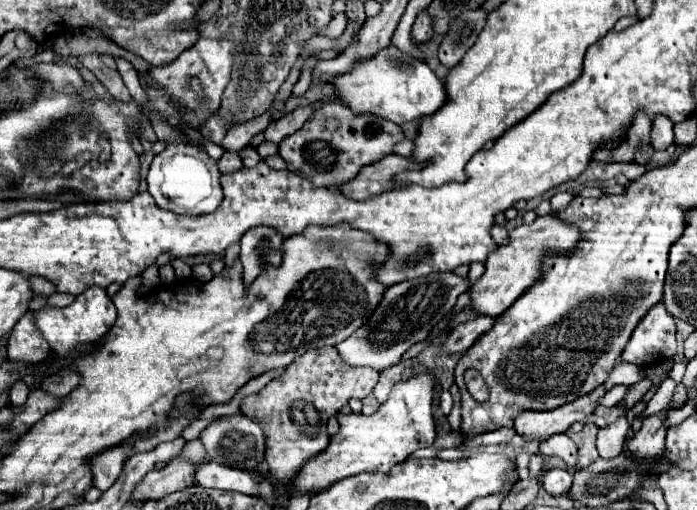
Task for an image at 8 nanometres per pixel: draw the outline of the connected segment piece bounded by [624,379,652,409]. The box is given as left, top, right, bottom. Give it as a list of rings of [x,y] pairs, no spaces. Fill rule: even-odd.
[[[644,379],[644,381],[638,381],[638,383],[630,385],[628,395],[624,397],[626,407],[628,407],[628,409],[630,409],[630,407],[634,407],[634,405],[644,397],[644,393],[646,393],[650,387],[652,387],[652,381],[650,381],[650,379]]]

